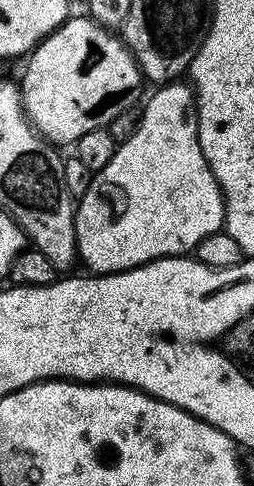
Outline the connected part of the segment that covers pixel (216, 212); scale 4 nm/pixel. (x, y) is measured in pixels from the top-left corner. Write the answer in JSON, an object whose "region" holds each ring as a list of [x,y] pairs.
{"region":[[[169,82],[155,89],[156,93],[148,100],[144,113],[139,113],[138,123],[130,139],[123,141],[117,147],[114,158],[102,170],[93,175],[83,197],[76,204],[76,254],[81,265],[85,264],[92,274],[107,274],[110,272],[125,272],[148,264],[151,260],[163,260],[166,256],[183,256],[195,253],[198,242],[210,234],[221,231],[224,227],[224,194],[221,192],[206,158],[202,154],[202,146],[198,142],[198,122],[196,121],[196,97],[189,85],[184,82]]]}

